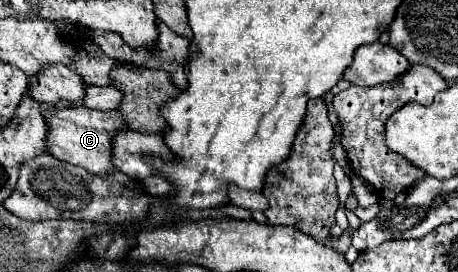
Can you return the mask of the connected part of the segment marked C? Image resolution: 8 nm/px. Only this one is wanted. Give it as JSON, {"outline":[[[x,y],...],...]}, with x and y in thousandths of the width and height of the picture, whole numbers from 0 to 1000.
{"outline":[[[183,386],[175,393],[148,393],[148,401],[109,401],[92,393],[92,423],[105,452],[105,496],[100,496],[100,555],[144,599],[183,614],[188,629],[205,643],[231,643],[245,629],[245,504],[271,474],[271,430],[253,408],[227,415],[227,408],[205,408]]]}

